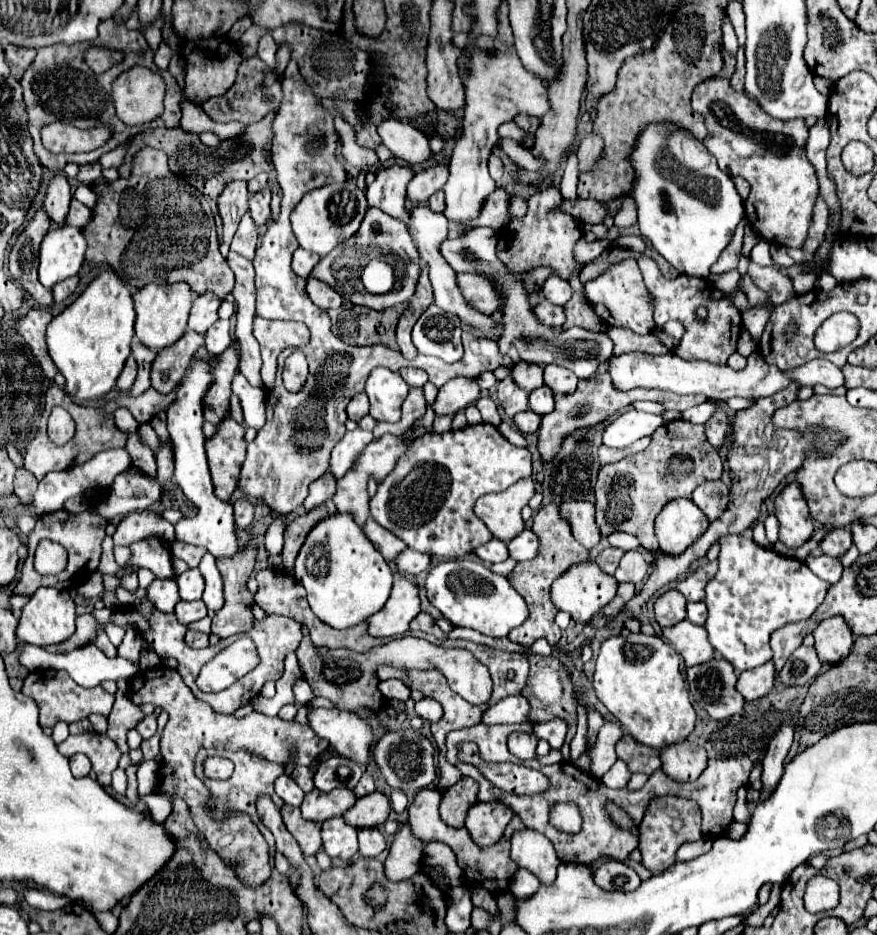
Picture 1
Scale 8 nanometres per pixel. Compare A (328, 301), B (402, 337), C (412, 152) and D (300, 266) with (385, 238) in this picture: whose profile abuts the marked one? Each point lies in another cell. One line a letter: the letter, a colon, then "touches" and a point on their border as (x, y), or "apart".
A: touches (329, 286)
B: touches (416, 284)
C: apart
D: touches (315, 266)

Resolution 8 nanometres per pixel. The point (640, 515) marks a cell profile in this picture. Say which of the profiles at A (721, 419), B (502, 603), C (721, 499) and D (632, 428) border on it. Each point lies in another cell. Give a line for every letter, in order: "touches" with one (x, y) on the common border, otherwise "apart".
A: touches (707, 438)
B: apart
C: touches (701, 483)
D: touches (657, 428)

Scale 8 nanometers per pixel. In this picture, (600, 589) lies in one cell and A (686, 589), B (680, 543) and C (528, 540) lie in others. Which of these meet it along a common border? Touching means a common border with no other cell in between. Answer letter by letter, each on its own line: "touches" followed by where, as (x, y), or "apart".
A: apart
B: apart
C: apart

